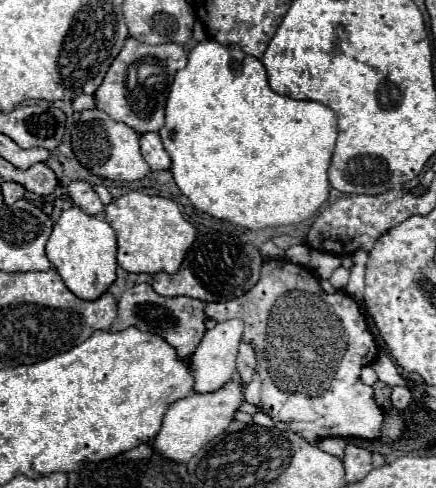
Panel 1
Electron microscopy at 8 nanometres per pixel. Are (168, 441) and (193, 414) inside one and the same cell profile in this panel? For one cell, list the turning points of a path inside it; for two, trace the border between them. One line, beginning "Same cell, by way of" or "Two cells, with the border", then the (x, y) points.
Same cell, by way of (192, 428)

